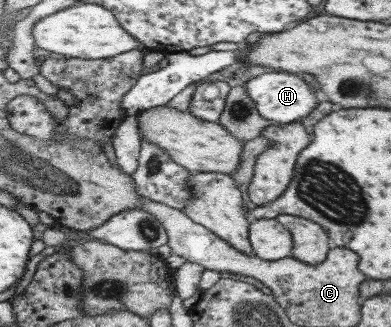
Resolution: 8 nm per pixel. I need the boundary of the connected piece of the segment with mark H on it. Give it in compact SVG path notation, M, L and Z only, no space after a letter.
M285 71L261 74L254 72L245 82L245 87L247 87L247 95L255 103L255 109L257 109L259 116L269 120L271 123L299 122L313 112L321 98L321 96L315 96L315 92L317 92L315 86L309 86L303 78Z

